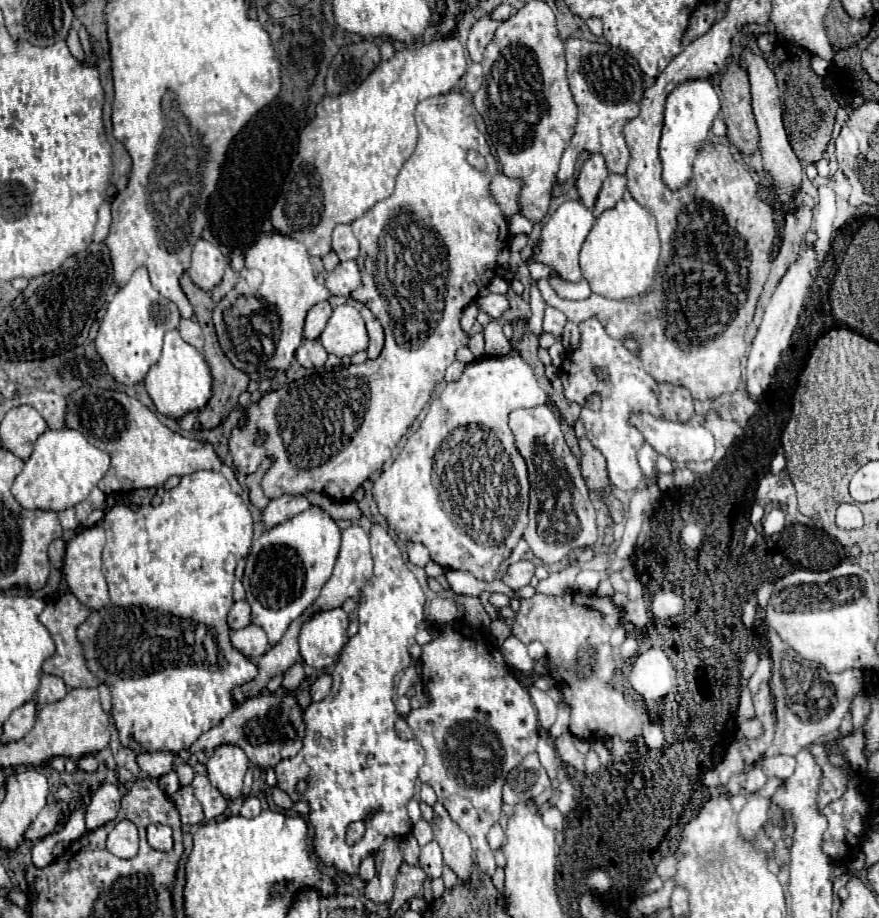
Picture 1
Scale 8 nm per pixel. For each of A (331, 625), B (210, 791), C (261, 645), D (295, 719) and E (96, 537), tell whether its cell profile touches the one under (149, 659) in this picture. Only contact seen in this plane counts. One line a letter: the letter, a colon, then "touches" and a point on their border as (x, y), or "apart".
A: apart
B: apart
C: touches (239, 649)
D: touches (218, 724)
E: touches (103, 571)

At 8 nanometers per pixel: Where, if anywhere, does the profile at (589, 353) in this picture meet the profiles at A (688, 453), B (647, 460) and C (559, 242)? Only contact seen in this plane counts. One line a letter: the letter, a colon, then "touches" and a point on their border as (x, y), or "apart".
A: touches (636, 427)
B: touches (637, 457)
C: apart

